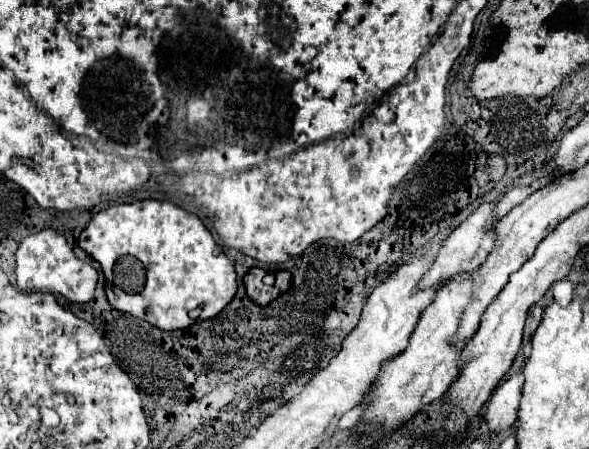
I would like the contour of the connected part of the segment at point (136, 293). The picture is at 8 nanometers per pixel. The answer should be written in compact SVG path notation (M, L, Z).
M141 200L111 206L93 216L93 220L81 232L79 246L101 264L109 304L119 312L147 320L159 330L189 328L195 322L189 312L197 308L201 310L199 320L213 318L231 302L237 292L235 268L223 250L215 244L211 232L195 214L189 214L171 202Z

